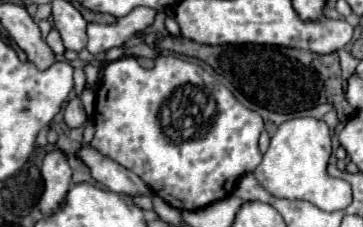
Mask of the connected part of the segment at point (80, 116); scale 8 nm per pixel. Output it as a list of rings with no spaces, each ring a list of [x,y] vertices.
[[[80,97],[70,99],[68,105],[66,105],[66,109],[64,109],[64,121],[66,121],[66,125],[68,125],[70,129],[74,129],[74,127],[84,125],[86,119],[88,119],[88,115],[86,115],[86,111],[84,111],[84,107],[82,107]]]

